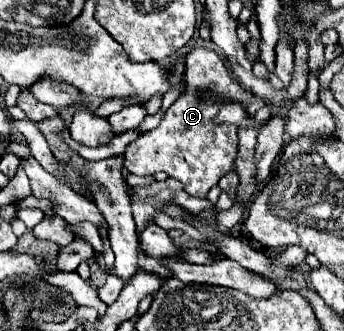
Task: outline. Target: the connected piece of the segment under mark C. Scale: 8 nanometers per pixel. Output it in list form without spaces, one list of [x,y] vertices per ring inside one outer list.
[[[194,48],[186,56],[184,92],[166,110],[162,122],[154,130],[142,134],[138,140],[126,146],[124,166],[138,176],[166,172],[170,178],[176,178],[188,194],[198,198],[206,196],[226,172],[234,170],[234,160],[238,154],[238,128],[234,128],[234,124],[214,120],[218,108],[226,102],[236,102],[250,114],[264,106],[258,96],[250,96],[250,92],[246,92],[246,88],[234,80],[234,74],[228,70],[218,52],[212,48]]]

